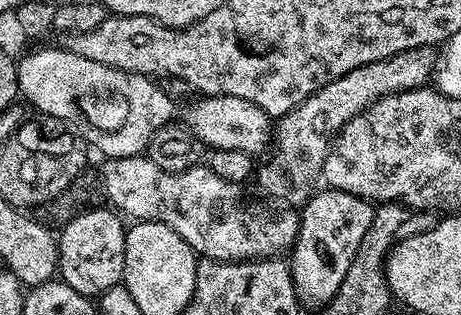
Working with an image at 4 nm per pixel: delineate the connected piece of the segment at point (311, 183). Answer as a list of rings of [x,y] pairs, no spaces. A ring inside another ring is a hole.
[[[416,47],[395,57],[387,57],[383,61],[351,69],[351,73],[320,87],[294,111],[289,111],[276,120],[275,134],[271,139],[273,156],[270,157],[269,163],[263,164],[262,167],[260,164],[255,171],[255,184],[257,183],[258,189],[273,199],[282,199],[286,208],[304,207],[318,186],[317,179],[319,183],[322,178],[321,170],[329,144],[342,125],[349,123],[365,108],[386,95],[397,95],[400,91],[413,91],[416,87],[426,86],[438,62],[439,55],[434,48]]]

